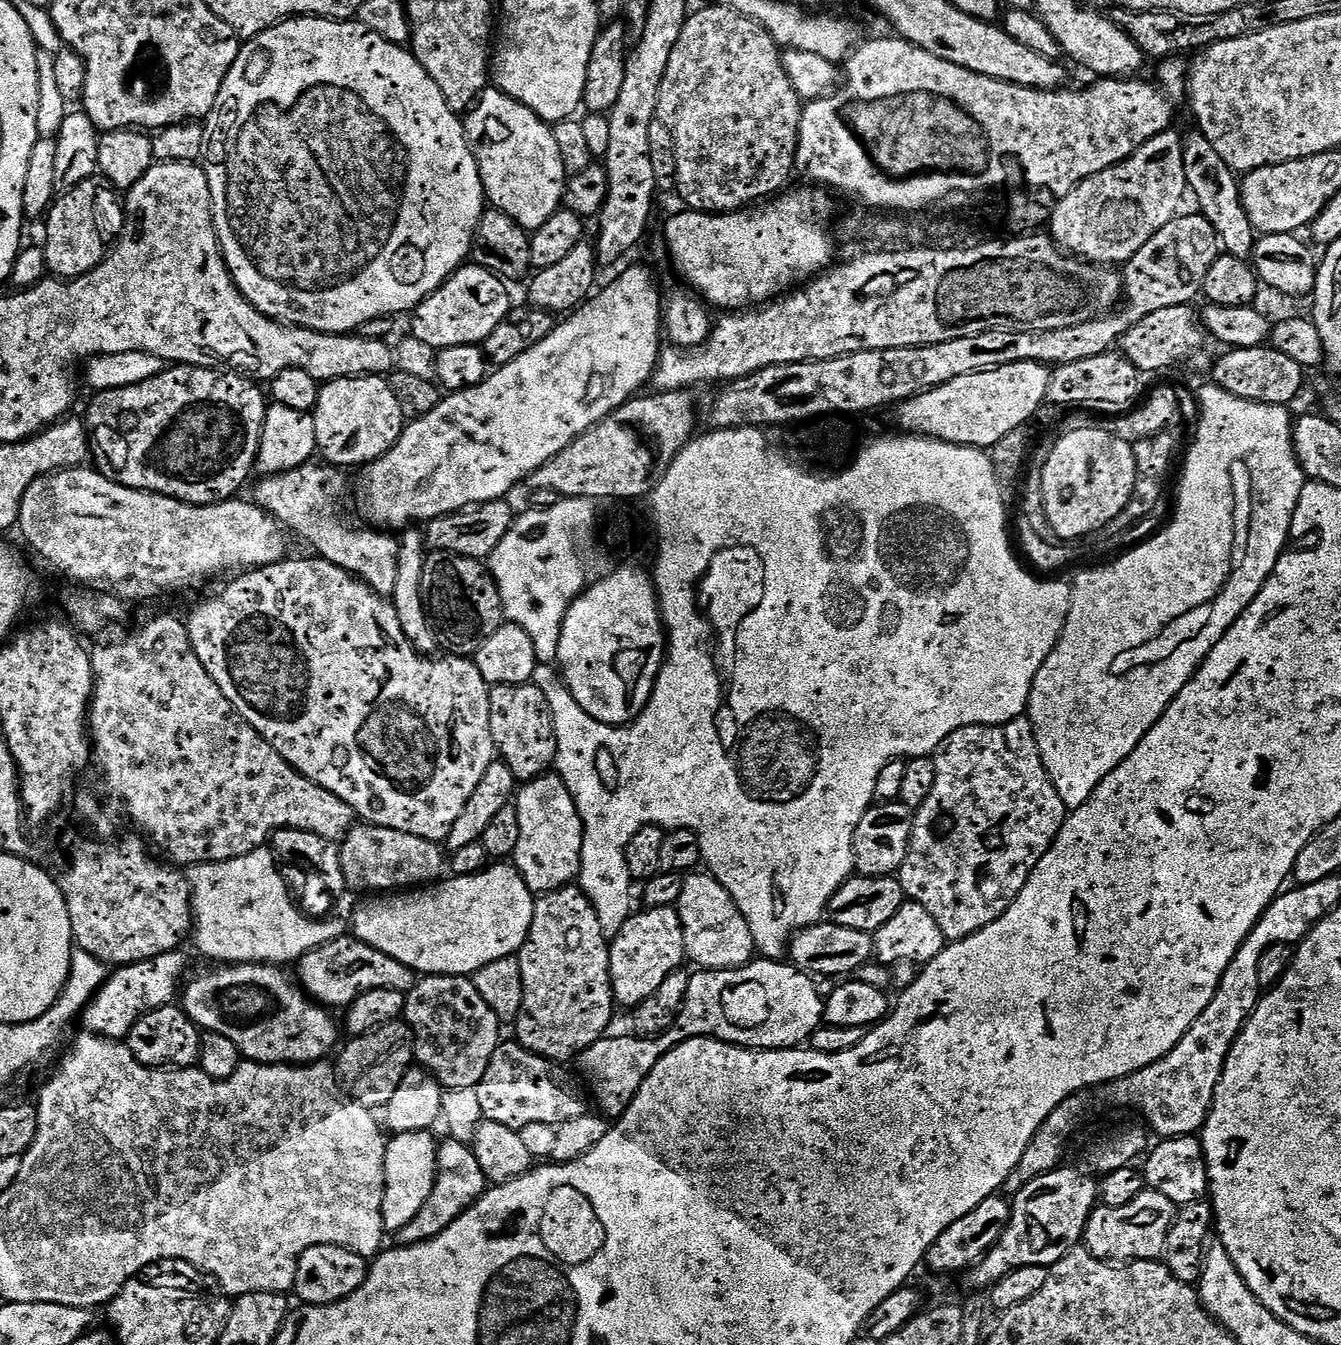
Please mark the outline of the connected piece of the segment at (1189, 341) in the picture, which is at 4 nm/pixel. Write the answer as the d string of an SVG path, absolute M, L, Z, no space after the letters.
M1189 305L1170 306L1166 310L1154 310L1154 314L1146 314L1136 324L1130 326L1118 341L1118 348L1122 355L1139 369L1141 373L1160 372L1171 364L1176 364L1180 359L1197 351L1200 344L1206 339L1206 332L1201 325L1197 313L1192 313Z

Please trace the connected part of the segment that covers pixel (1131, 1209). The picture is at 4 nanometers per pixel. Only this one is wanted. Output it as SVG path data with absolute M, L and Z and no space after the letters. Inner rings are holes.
M1145 1190L1127 1206L1117 1208L1097 1207L1084 1231L1083 1243L1089 1252L1099 1260L1109 1262L1131 1262L1133 1260L1160 1260L1164 1255L1166 1234L1174 1222L1178 1206L1158 1194Z

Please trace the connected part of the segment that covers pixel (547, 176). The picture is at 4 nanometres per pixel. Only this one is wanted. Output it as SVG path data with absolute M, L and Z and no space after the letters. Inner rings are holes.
M495 86L489 87L467 113L464 132L480 167L487 203L495 211L504 212L510 218L514 218L514 222L518 222L525 230L542 227L546 222L550 222L554 213L561 211L566 187L562 154L558 154L558 142L554 142L552 128L540 117L535 116L526 105L519 104Z

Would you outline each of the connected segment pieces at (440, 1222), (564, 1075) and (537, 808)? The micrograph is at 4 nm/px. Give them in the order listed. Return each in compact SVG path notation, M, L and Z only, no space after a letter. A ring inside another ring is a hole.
M451 1138L439 1141L436 1149L436 1181L434 1190L430 1190L430 1198L422 1205L422 1210L402 1226L402 1230L394 1233L397 1245L407 1246L421 1244L427 1240L433 1240L442 1230L449 1228L455 1220L462 1218L470 1206L474 1206L483 1198L489 1187L486 1174L482 1174L482 1166L478 1166L478 1158L472 1153L471 1147Z
M501 1042L494 1050L494 1058L490 1058L490 1066L486 1066L482 1082L475 1088L484 1120L518 1130L534 1122L558 1125L570 1122L570 1118L589 1115L590 1100L585 1085L564 1069L567 1067L526 1050L519 1042L511 1043Z
M549 770L543 776L527 781L517 791L514 803L518 810L519 837L514 867L520 873L526 886L533 894L553 892L567 888L579 877L582 866L582 846L584 845L584 823L578 814L576 799L570 794L566 782L555 771Z

